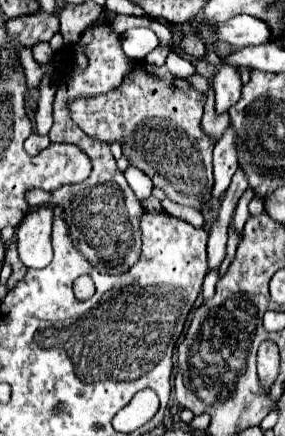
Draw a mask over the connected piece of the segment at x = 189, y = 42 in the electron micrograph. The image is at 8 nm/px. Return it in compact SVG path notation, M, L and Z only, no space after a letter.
M192 34L184 35L181 38L180 49L195 57L203 57L207 53L207 48L204 42Z

